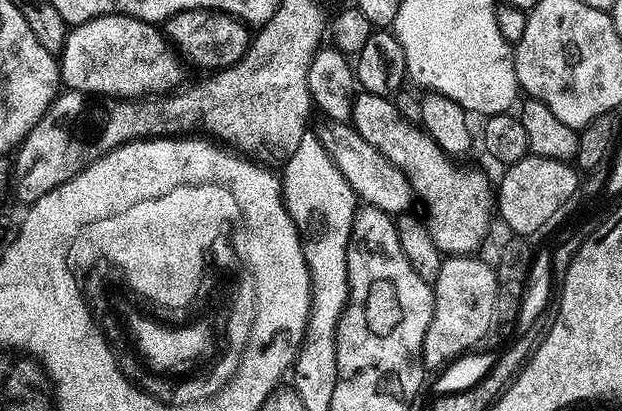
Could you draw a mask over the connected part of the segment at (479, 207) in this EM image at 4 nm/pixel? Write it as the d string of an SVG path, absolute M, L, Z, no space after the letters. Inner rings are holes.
M361 91L360 93L354 94L353 112L351 114L351 126L353 126L359 134L361 134L361 136L363 137L363 141L367 141L379 153L383 153L383 157L387 157L387 161L391 161L396 167L398 167L398 169L400 169L400 171L404 172L404 174L408 176L409 182L412 183L414 192L419 198L419 203L422 203L422 205L425 206L425 212L423 212L423 215L429 224L429 232L431 233L431 237L435 241L435 245L440 249L440 251L442 251L446 256L468 255L470 253L476 252L476 247L479 246L480 243L485 239L485 230L487 230L489 227L489 211L491 215L491 208L495 203L495 195L491 190L491 183L489 187L488 177L485 176L481 171L471 172L463 171L459 167L456 168L453 165L454 160L450 158L450 156L445 155L443 153L443 149L439 149L439 145L437 144L437 142L434 141L431 136L426 135L424 130L422 130L420 126L417 126L414 123L408 123L407 120L399 113L396 102L394 102L392 98L386 97L384 95L376 95L375 93L371 93L370 91Z

